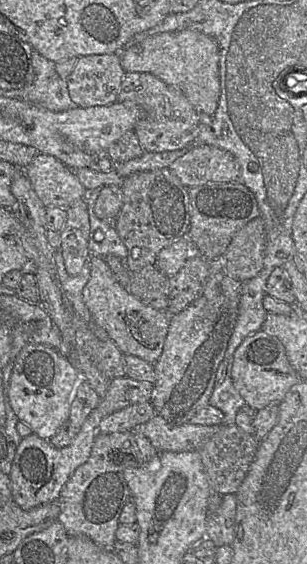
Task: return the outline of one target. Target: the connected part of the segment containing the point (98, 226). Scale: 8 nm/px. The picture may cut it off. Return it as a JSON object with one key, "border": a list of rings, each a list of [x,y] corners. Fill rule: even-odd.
{"border":[[[87,201],[87,203],[90,221],[88,249],[91,256],[104,257],[106,255],[114,255],[120,259],[126,259],[127,249],[115,229],[115,224],[109,224],[108,221],[100,220],[94,214],[93,201]],[[97,230],[102,231],[104,234],[104,239],[101,242],[96,242],[92,237],[93,232]]]}

